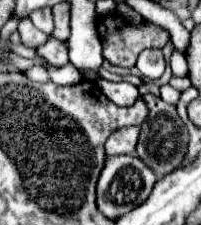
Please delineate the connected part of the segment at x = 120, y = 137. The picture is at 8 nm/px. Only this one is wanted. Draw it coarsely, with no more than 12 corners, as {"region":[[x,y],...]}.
{"region":[[139,126],[115,130],[107,142],[107,156],[135,154]]}

